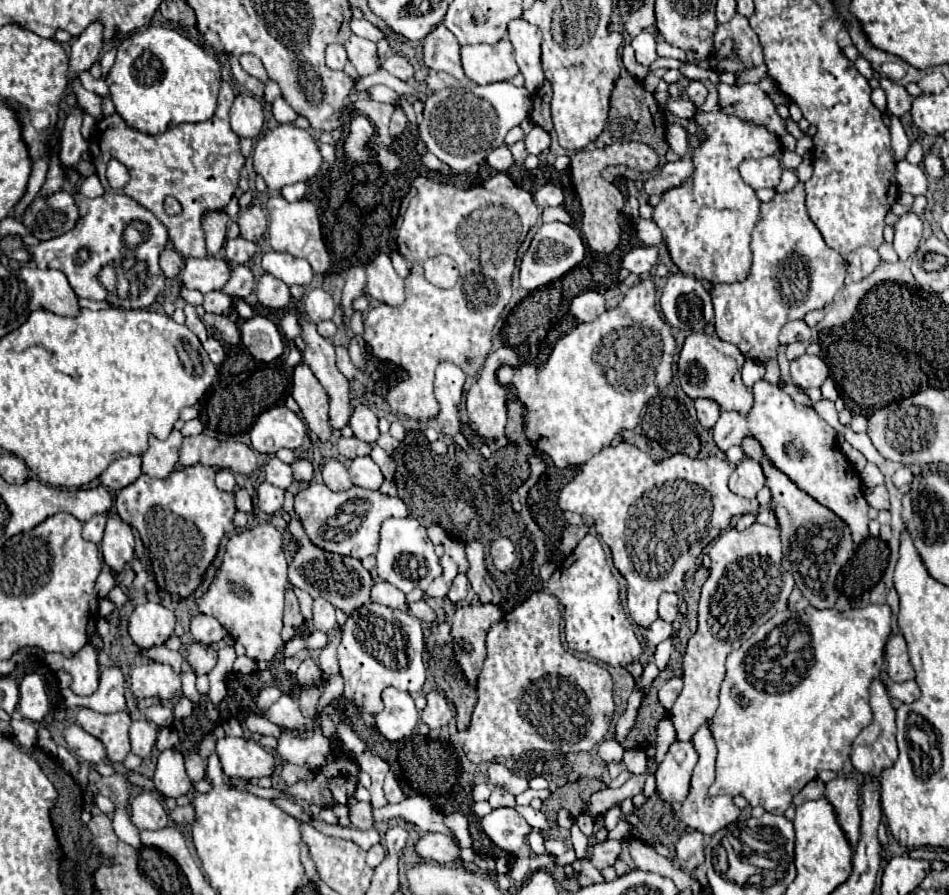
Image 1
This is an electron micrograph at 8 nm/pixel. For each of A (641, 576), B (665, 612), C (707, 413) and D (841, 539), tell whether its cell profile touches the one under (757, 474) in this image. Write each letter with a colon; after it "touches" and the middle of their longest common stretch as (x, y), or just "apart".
A: touches (733, 491)
B: apart
C: apart
D: touches (760, 467)

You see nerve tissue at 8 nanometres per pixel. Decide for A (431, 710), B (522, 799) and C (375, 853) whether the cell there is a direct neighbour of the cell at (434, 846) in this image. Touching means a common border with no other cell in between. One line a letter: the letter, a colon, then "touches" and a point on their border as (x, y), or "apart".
A: apart
B: apart
C: apart

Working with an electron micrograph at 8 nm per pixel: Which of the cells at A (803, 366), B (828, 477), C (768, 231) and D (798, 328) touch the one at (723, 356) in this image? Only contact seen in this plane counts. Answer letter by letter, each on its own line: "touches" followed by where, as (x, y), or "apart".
A: apart
B: touches (741, 413)
C: touches (733, 344)
D: apart

